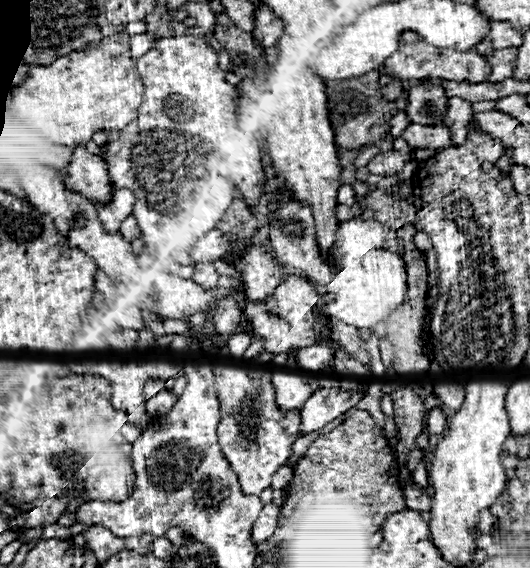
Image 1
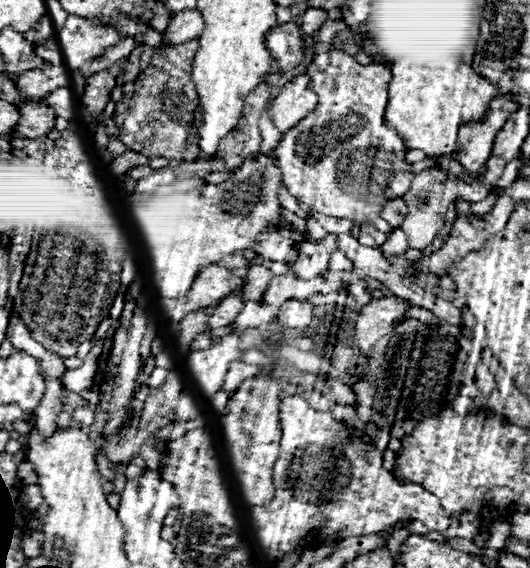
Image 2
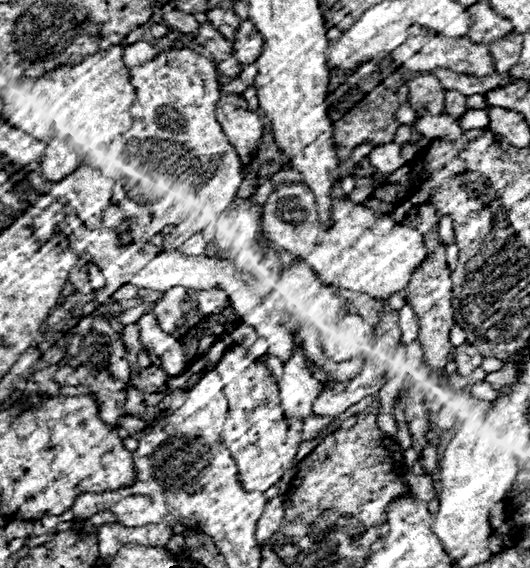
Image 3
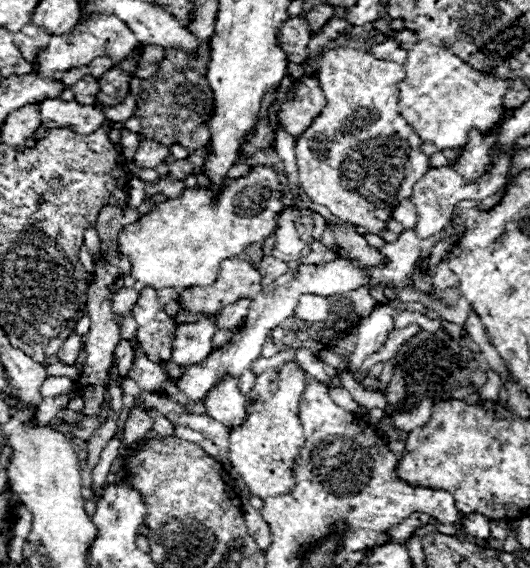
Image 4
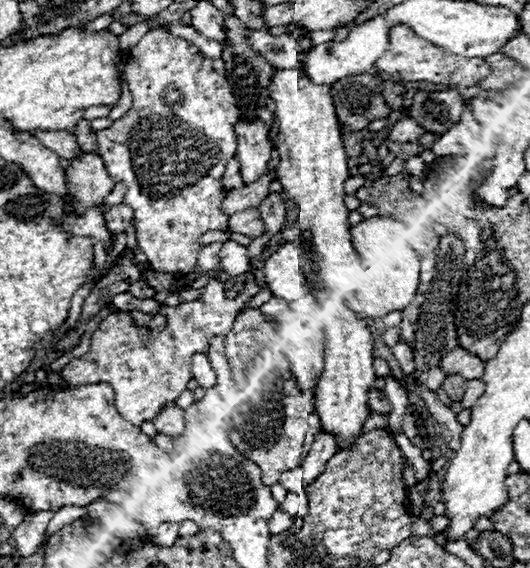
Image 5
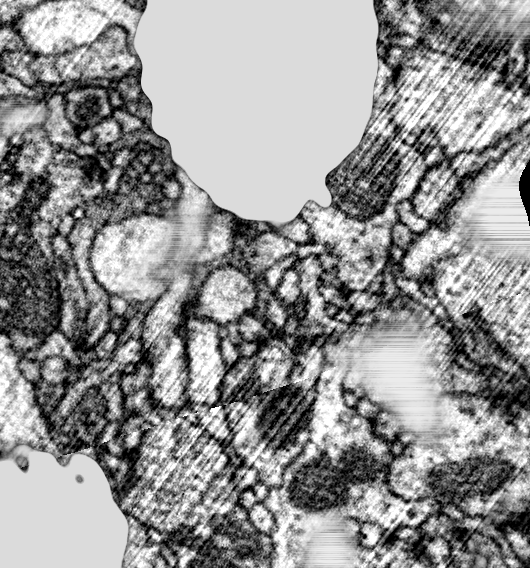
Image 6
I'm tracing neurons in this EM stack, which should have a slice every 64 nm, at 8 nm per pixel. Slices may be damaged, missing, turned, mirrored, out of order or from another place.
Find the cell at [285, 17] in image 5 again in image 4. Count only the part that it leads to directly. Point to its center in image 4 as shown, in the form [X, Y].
[294, 36]

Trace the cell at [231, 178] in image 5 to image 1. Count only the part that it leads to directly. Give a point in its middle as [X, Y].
[240, 224]

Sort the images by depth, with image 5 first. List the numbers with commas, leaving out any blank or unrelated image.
5, 6, 1, 3, 4, 2

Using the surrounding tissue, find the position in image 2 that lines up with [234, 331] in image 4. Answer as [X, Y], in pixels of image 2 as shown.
[209, 341]

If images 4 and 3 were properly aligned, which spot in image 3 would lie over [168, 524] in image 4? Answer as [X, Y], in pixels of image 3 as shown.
[355, 520]

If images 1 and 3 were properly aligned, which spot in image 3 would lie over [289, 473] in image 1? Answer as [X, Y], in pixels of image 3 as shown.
[298, 470]

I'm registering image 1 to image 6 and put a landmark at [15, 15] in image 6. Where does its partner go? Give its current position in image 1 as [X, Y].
[504, 18]

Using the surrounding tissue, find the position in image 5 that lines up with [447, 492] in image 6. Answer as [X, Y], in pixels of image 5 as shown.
[103, 480]

